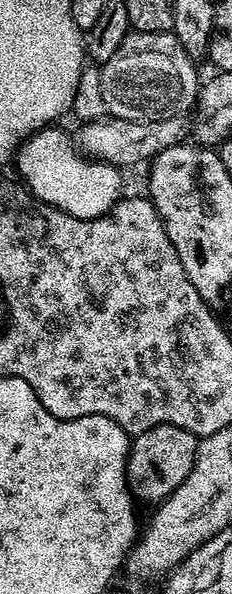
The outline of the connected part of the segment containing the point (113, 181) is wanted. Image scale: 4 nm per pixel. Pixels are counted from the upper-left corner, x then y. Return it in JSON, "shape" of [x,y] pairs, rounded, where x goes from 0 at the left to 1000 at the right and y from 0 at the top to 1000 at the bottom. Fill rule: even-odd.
{"shape":[[[203,214],[168,217],[159,224],[99,237],[69,253],[69,271],[78,264],[82,300],[103,301],[103,310],[168,340],[185,345],[216,345],[233,352],[267,352],[293,362],[341,365],[345,369],[397,369],[401,365],[444,365],[504,338],[530,330],[526,298],[513,279],[466,278],[448,271],[409,271],[358,261],[332,242],[267,217],[250,214]]]}

